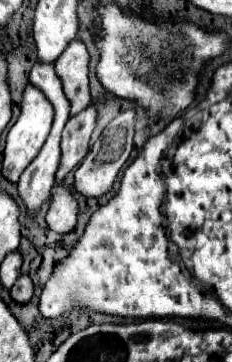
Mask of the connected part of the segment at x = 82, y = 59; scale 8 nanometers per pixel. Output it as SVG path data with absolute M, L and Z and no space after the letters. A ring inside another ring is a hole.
M74 38L68 44L66 52L62 52L62 56L56 60L56 74L60 76L64 92L72 104L72 116L90 104L88 66L90 66L90 52L78 38Z

